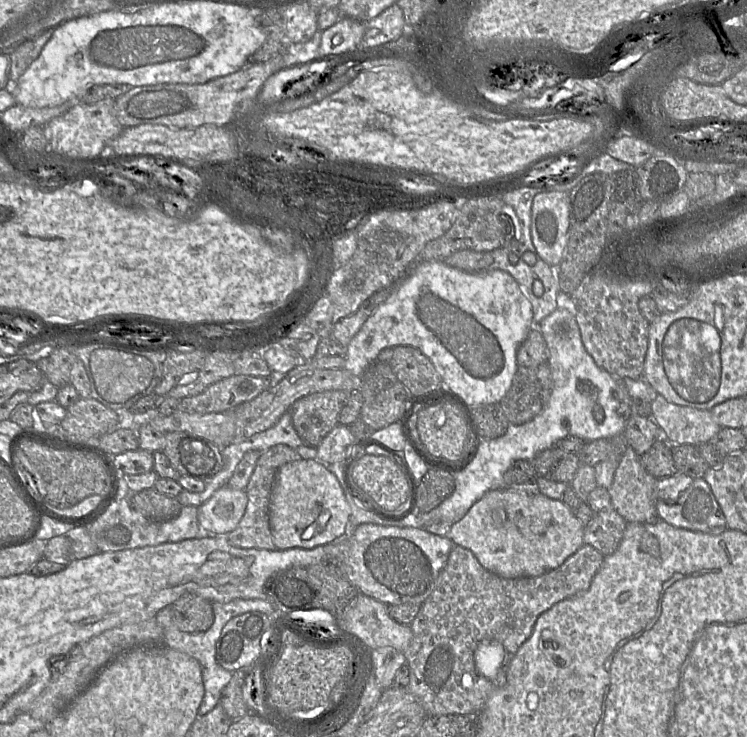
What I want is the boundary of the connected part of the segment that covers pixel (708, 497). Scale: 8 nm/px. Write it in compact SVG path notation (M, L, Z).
M704 478L693 483L676 501L657 501L658 520L693 532L719 535L727 530L724 513Z

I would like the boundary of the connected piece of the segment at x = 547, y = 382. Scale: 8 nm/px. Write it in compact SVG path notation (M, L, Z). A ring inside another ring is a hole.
M548 363L537 367L517 364L512 385L499 402L509 423L523 424L539 414L548 403L552 385Z

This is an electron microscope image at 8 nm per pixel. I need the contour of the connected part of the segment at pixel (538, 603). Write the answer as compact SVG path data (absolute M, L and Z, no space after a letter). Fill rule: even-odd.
M583 544L562 565L538 577L503 578L486 570L470 550L455 545L435 589L410 624L412 641L404 652L410 671L407 690L422 705L426 715L476 715L484 707L494 688L505 683L512 656L531 636L538 617L554 604L589 589L604 558L600 551ZM484 641L497 641L505 649L503 665L493 681L480 675L475 666L475 651Z

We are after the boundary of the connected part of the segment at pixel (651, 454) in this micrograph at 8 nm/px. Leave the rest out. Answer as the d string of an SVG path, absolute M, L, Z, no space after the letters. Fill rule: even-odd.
M660 438L642 455L640 460L645 470L655 477L661 479L678 474L672 457L671 444L664 438Z

